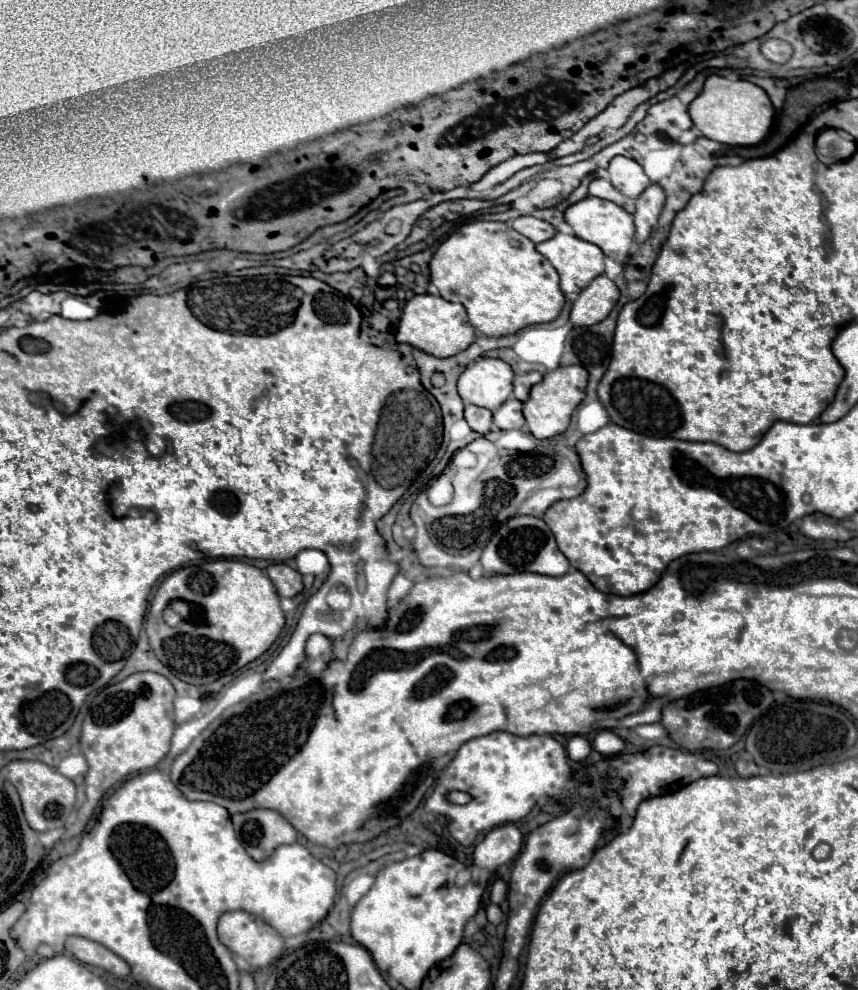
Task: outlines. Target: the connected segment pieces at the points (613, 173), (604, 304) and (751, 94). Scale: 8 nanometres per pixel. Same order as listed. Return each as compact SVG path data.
M614 157L608 165L608 173L612 185L632 199L636 199L650 185L650 179L646 177L644 169L628 157Z
M606 275L596 277L588 287L584 287L570 311L570 323L574 327L590 327L606 319L620 297L618 287Z
M710 75L704 83L704 91L690 103L690 117L694 125L712 141L726 145L756 145L760 143L774 119L774 107L766 91L750 81L730 81L720 75Z

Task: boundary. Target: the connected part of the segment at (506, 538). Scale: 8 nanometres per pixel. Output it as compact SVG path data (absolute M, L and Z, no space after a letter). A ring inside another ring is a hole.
M514 517L508 519L498 527L498 531L492 535L488 541L482 559L482 567L490 575L512 575L512 573L522 573L522 571L532 571L540 575L564 575L570 567L568 559L558 551L556 541L552 531L542 519L536 517Z

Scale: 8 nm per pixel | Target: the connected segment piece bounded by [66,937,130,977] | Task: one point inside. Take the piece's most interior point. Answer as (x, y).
(84, 950)

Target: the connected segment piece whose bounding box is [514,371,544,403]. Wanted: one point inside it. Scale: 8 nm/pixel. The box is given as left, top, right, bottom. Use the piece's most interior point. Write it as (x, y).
(522, 383)

